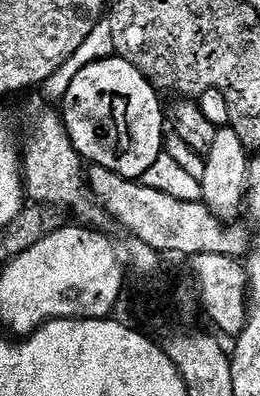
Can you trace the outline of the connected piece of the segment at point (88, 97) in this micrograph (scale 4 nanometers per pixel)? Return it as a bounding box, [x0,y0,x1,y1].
[61,56,165,180]

